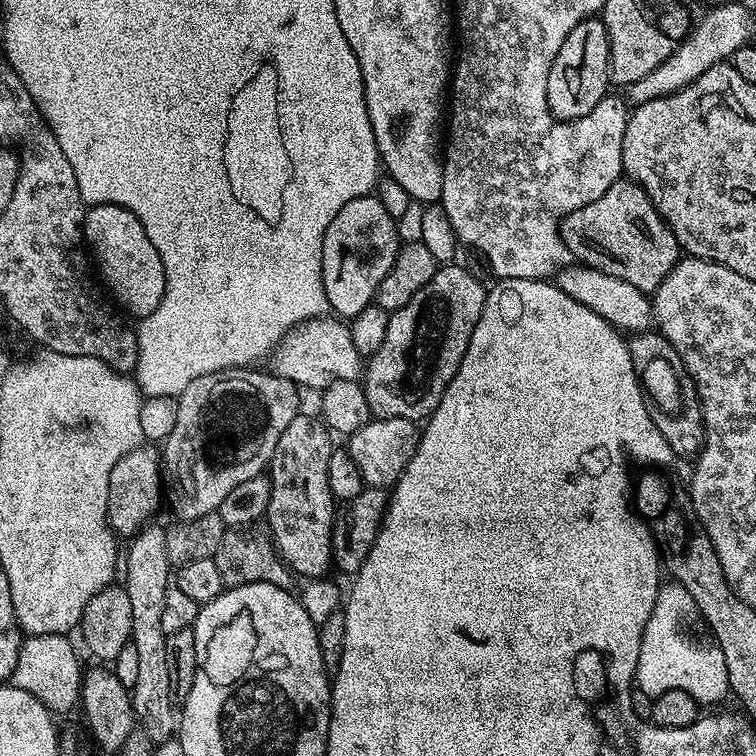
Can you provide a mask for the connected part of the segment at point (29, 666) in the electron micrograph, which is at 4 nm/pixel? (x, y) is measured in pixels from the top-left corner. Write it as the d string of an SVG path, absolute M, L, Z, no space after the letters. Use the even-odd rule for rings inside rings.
M56 634L25 637L21 641L18 662L11 678L16 688L34 694L58 716L77 707L83 680L82 667L70 641L68 636Z

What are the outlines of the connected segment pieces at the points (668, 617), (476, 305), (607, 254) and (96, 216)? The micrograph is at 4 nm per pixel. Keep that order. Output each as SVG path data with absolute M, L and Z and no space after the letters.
M664 582L656 599L654 610L644 627L642 646L638 650L635 687L647 698L666 694L666 690L684 690L701 706L716 704L729 695L726 662L715 643L702 644L684 633L683 624L696 612L696 603L686 594L686 586Z
M448 264L437 267L434 278L406 302L396 312L391 313L386 326L386 338L382 346L367 361L362 372L362 383L366 402L370 404L375 419L406 418L417 422L427 421L432 411L438 406L446 386L454 378L462 358L466 354L466 346L470 346L470 334L474 334L474 326L478 326L478 318L482 318L482 306L486 295L486 284L483 284L474 273L460 264Z
M621 178L590 206L574 210L560 221L560 240L568 247L573 261L585 268L602 270L622 278L637 290L652 294L672 267L682 259L682 249L674 230L664 222L641 184Z
M98 204L89 207L84 214L84 244L94 261L98 276L100 271L99 279L101 281L104 279L112 291L111 299L129 317L149 316L158 306L158 302L162 302L164 293L162 258L158 258L154 242L146 238L144 223L130 209L117 204Z

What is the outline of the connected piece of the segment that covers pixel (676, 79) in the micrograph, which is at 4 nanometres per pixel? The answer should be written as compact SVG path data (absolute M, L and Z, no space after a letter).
M720 4L717 8L712 8L700 21L695 21L694 27L689 31L687 38L680 46L658 66L658 70L650 70L646 78L641 78L638 82L627 85L626 92L632 99L633 105L642 102L650 102L659 96L669 96L678 89L685 88L690 82L694 82L710 66L723 64L738 50L743 44L749 43L752 32L752 16L748 13L748 8L744 4Z

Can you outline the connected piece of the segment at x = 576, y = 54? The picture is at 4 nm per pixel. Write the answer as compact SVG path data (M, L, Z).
M589 18L578 22L562 50L550 66L550 78L546 78L546 102L555 120L582 120L593 115L592 112L604 100L610 89L610 69L612 66L612 44L608 41L608 31L603 19Z

